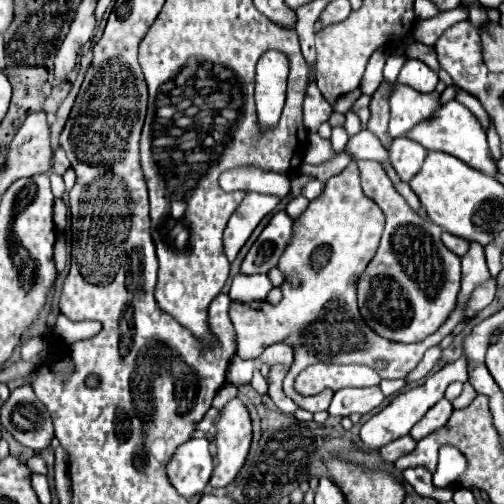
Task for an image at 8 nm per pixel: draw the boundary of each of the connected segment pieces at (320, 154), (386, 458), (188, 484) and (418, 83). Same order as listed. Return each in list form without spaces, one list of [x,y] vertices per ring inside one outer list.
[[[318,133],[308,135],[308,151],[304,155],[306,163],[322,165],[322,163],[328,163],[330,159],[334,159],[336,155],[338,153],[332,149],[332,143],[328,139],[322,139]]]
[[[408,435],[408,437],[400,437],[400,439],[396,439],[396,441],[388,443],[388,445],[384,445],[384,447],[378,451],[378,455],[382,457],[384,463],[394,463],[398,457],[410,453],[414,447],[416,447],[416,441]]]
[[[192,437],[186,445],[180,445],[180,449],[176,449],[174,457],[170,459],[170,483],[186,499],[204,493],[210,483],[214,459],[208,445],[210,443],[206,437]]]
[[[408,59],[400,69],[398,83],[410,85],[422,93],[430,93],[438,85],[438,75],[420,59]]]

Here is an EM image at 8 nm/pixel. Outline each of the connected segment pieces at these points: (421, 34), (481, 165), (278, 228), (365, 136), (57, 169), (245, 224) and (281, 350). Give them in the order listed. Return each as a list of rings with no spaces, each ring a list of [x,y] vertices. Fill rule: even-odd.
[[[456,8],[429,19],[418,20],[414,25],[413,37],[416,41],[433,46],[448,27],[467,18],[468,10]]]
[[[456,99],[448,101],[444,105],[444,109],[440,109],[440,113],[436,113],[436,117],[432,117],[432,121],[424,121],[424,125],[420,125],[418,129],[412,129],[412,133],[408,137],[418,141],[420,145],[424,145],[428,151],[450,153],[450,155],[458,157],[460,161],[464,161],[466,165],[470,165],[490,177],[496,177],[496,173],[498,173],[498,161],[492,157],[492,153],[488,149],[486,133],[484,133],[480,121],[476,119],[476,115],[470,109],[466,109]]]
[[[278,211],[248,251],[242,263],[242,273],[268,273],[276,267],[288,241],[292,241],[292,227],[294,219],[286,211]]]
[[[366,129],[350,137],[348,145],[344,147],[344,153],[348,153],[352,159],[374,159],[378,163],[390,163],[388,151],[382,147],[378,137],[374,133],[368,133]]]
[[[58,149],[58,151],[54,153],[54,173],[64,175],[68,169],[70,169],[70,161],[68,161],[68,157],[66,157],[66,153],[64,153],[62,149]]]
[[[246,193],[244,201],[238,205],[238,209],[232,213],[226,229],[224,229],[224,255],[232,263],[246,243],[246,239],[252,235],[256,225],[278,205],[278,197],[272,195],[260,195],[260,193]]]
[[[274,343],[264,349],[264,353],[258,357],[258,361],[268,367],[274,367],[274,365],[290,367],[292,365],[292,347],[286,343]]]

